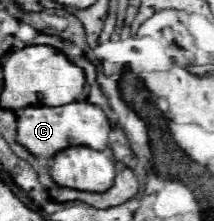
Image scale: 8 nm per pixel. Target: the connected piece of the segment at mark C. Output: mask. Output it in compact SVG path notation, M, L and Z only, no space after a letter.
M72 102L66 106L26 106L16 112L18 116L18 142L34 156L52 158L68 146L88 146L94 150L104 150L108 146L110 122L104 112L88 102Z

